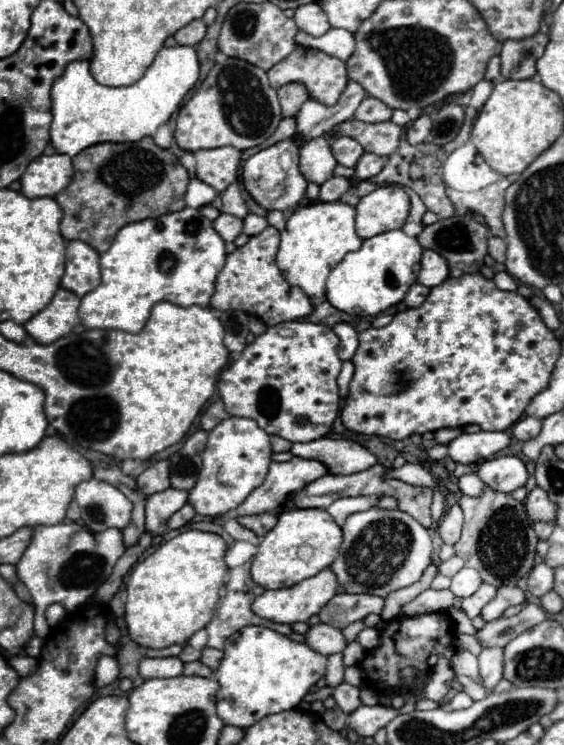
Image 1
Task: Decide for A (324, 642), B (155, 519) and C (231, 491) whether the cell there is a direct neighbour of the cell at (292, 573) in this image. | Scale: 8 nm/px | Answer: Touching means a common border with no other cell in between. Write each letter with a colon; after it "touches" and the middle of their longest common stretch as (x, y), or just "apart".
A: apart
B: apart
C: apart

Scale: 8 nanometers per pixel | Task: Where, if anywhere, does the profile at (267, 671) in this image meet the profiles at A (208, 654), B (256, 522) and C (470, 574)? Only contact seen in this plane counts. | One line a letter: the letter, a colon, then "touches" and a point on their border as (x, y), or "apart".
A: touches (220, 661)
B: apart
C: apart

